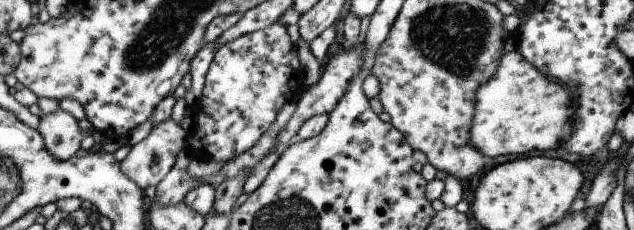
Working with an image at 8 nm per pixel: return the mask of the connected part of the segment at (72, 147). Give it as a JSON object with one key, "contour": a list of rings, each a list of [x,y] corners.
{"contour":[[[60,109],[53,114],[42,115],[38,131],[44,136],[48,150],[63,161],[75,157],[85,137],[79,120]]]}

